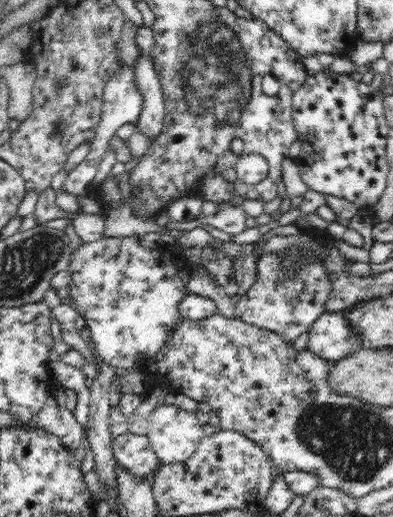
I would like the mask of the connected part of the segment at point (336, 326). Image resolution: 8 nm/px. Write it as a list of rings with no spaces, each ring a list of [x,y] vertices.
[[[345,310],[324,312],[308,332],[307,347],[324,360],[338,362],[363,348],[363,339],[349,324]]]

